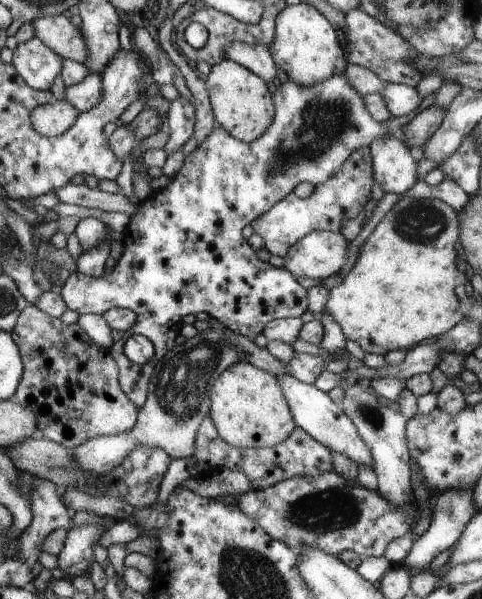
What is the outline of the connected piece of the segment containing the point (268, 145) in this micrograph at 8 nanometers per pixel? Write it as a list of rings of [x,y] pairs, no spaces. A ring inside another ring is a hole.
[[[344,73],[333,75],[308,88],[302,88],[289,80],[285,85],[279,84],[272,96],[275,115],[261,137],[249,143],[242,142],[215,124],[205,142],[197,146],[188,157],[184,157],[183,165],[170,178],[167,187],[153,191],[140,202],[123,232],[123,252],[114,269],[98,278],[77,271],[59,289],[68,309],[79,315],[102,314],[111,308],[125,308],[136,313],[136,322],[124,333],[125,338],[110,347],[110,354],[117,362],[118,382],[123,393],[138,408],[147,399],[155,364],[176,344],[175,339],[180,334],[185,315],[193,313],[198,317],[214,318],[231,332],[254,342],[270,321],[300,318],[308,310],[307,290],[292,273],[260,261],[257,251],[251,248],[241,234],[243,228],[287,197],[299,183],[307,181],[316,186],[330,178],[358,148],[389,136],[397,136],[404,141],[402,129],[405,126],[394,134],[388,133],[381,122],[365,109],[364,96],[348,84]],[[132,335],[143,335],[154,345],[154,354],[145,364],[128,361],[123,352],[126,338]]]

